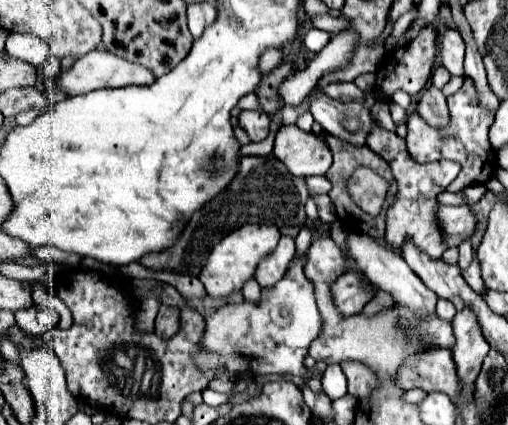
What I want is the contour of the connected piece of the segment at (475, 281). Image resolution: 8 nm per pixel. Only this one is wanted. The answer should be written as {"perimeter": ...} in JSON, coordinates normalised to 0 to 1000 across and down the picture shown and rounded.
{"perimeter":[[[935,607],[935,612],[927,616],[927,626],[911,640],[911,654],[915,654],[915,664],[919,664],[939,692],[951,696],[951,687],[959,682],[959,673],[955,673],[955,664],[951,664],[951,654],[947,654],[947,631],[943,631],[943,612],[939,612],[939,607]]]}

